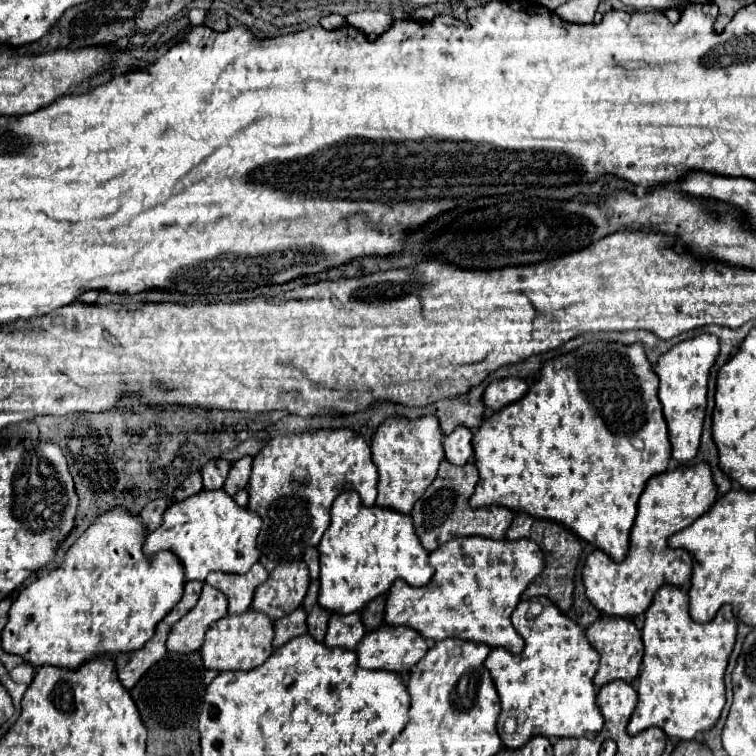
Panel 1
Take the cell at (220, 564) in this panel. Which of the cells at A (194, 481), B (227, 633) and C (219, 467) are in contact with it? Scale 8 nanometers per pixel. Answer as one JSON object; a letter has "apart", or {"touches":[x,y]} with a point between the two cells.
{"A":{"touches":[188,496]},"B":"apart","C":{"touches":[213,488]}}

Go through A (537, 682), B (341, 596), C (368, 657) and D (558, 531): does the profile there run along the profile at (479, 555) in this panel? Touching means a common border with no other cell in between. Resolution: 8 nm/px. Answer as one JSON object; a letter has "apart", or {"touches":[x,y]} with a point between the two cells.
{"A":{"touches":[517,632]},"B":{"touches":[412,584]},"C":{"touches":[407,626]},"D":{"touches":[541,552]}}

